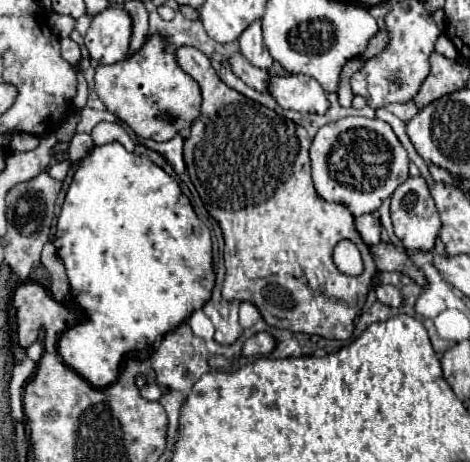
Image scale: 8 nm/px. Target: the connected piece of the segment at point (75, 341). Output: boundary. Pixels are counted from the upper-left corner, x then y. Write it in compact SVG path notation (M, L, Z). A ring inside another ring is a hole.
M109 143L109 145L95 147L89 155L85 155L81 159L81 163L79 163L75 175L73 175L73 183L69 185L65 203L61 207L61 215L57 219L55 231L57 233L55 233L53 245L57 247L57 255L59 255L59 259L65 265L65 271L67 271L67 277L69 277L69 283L71 283L71 293L77 299L77 303L89 315L89 319L85 323L77 323L77 325L69 327L61 335L61 339L59 339L59 355L71 369L75 369L81 377L85 377L95 387L111 385L117 379L119 365L121 365L121 359L123 359L125 353L129 353L133 349L143 349L145 345L151 345L157 337L165 335L167 331L173 331L183 319L187 319L195 309L201 309L203 303L211 297L211 287L213 287L213 281L215 281L215 273L211 269L213 257L211 257L211 235L209 235L209 229L195 215L189 199L181 193L177 181L171 175L167 175L161 167L157 167L149 157L129 153L121 143Z

